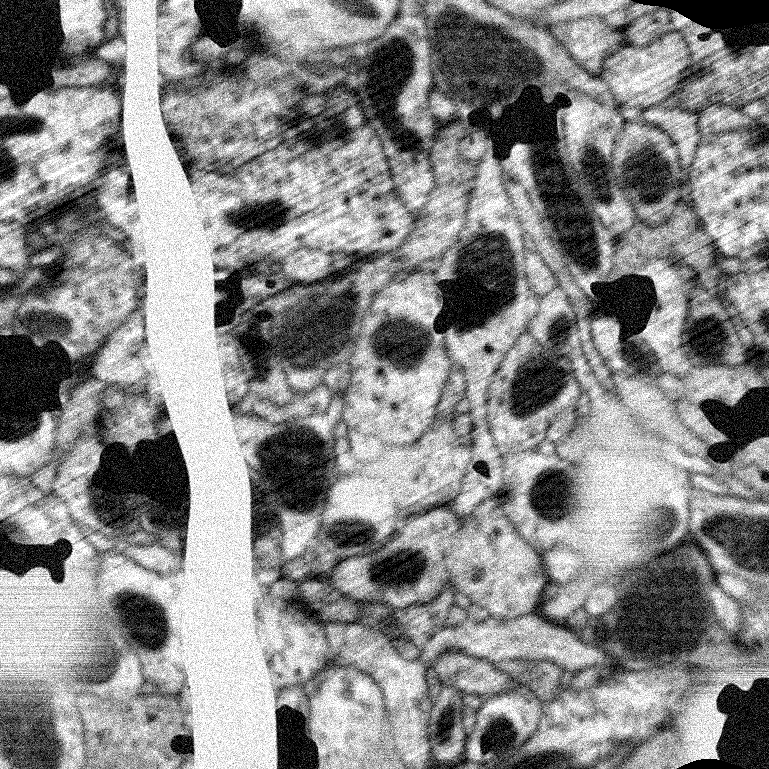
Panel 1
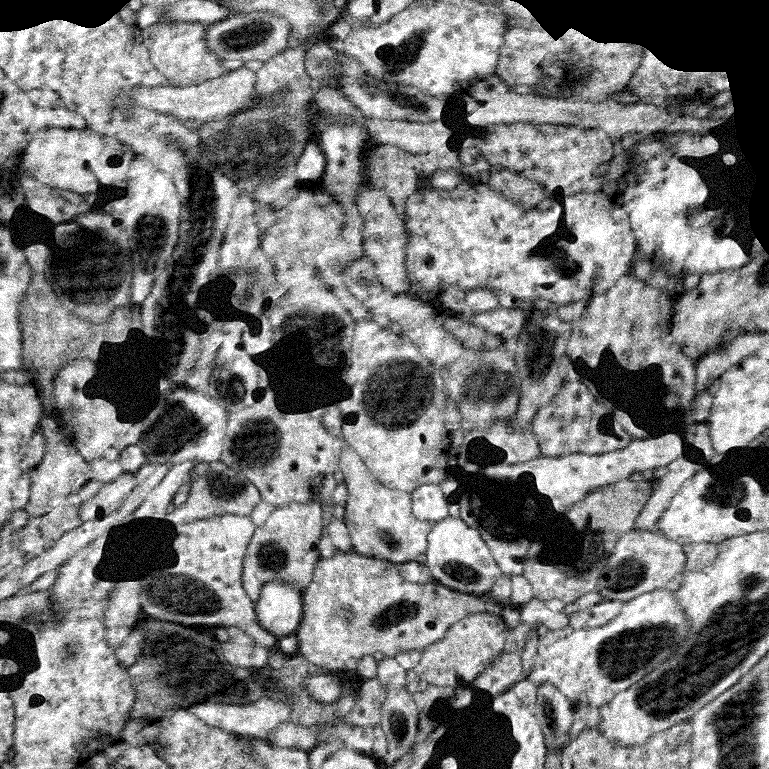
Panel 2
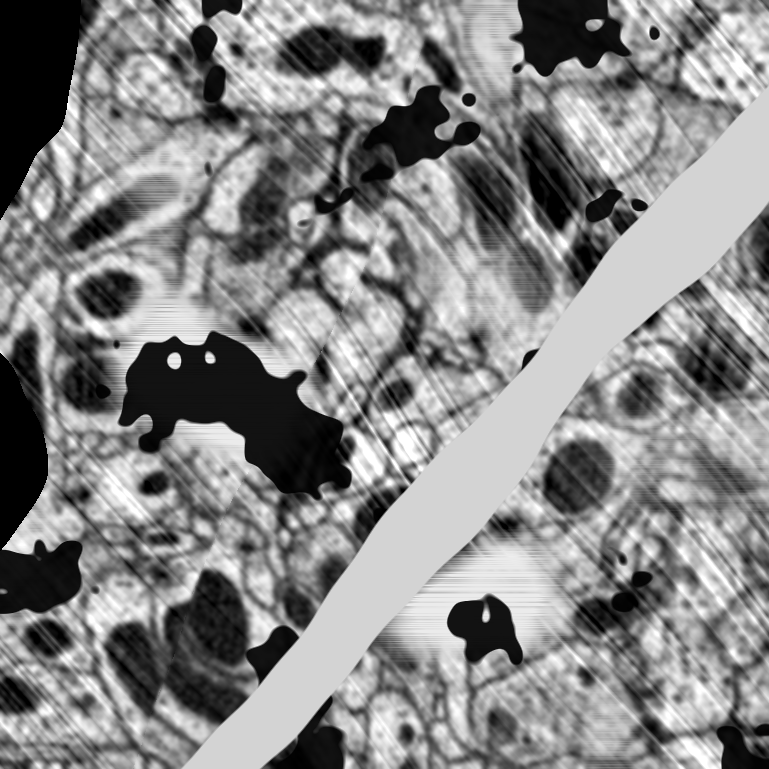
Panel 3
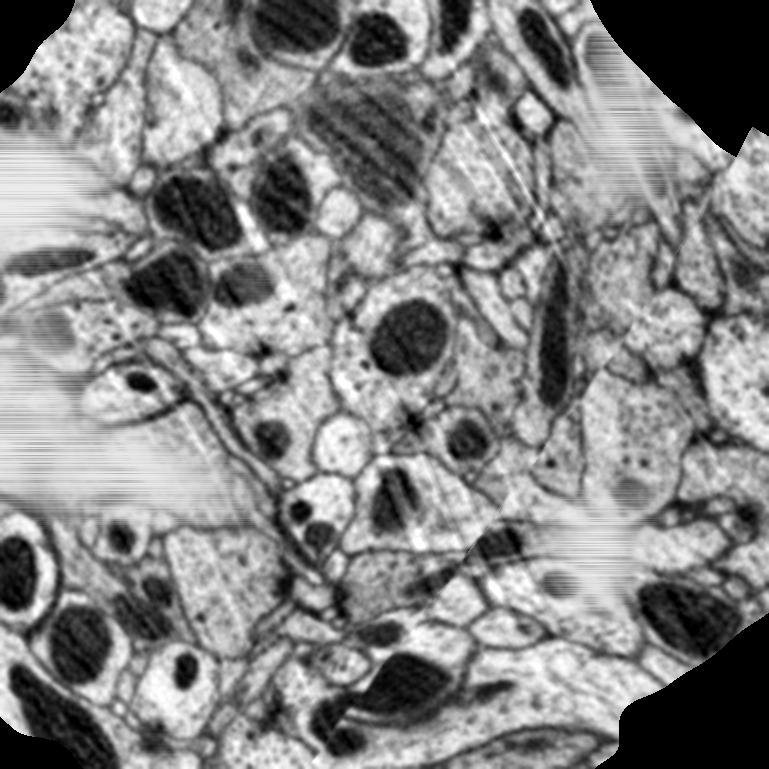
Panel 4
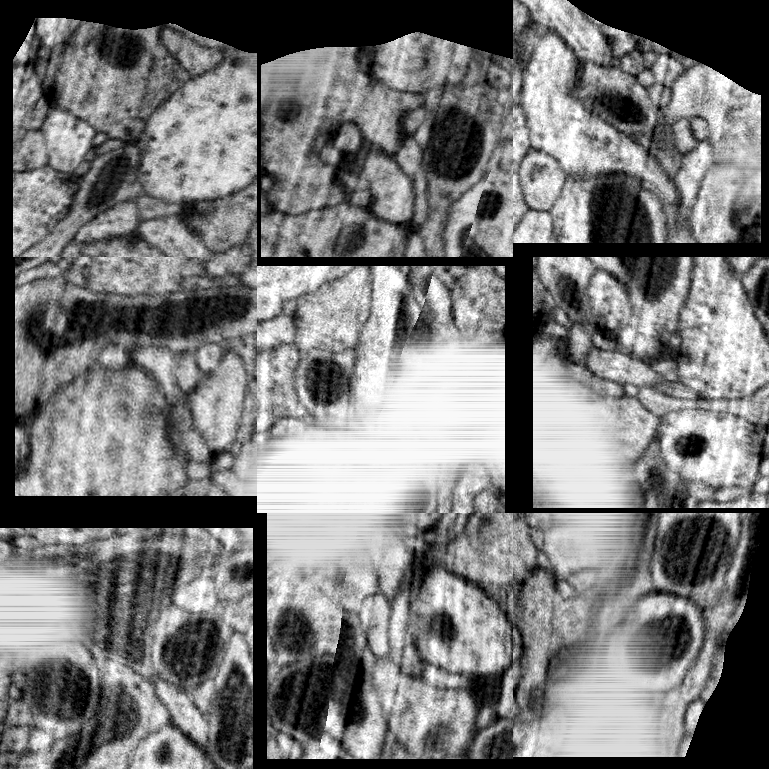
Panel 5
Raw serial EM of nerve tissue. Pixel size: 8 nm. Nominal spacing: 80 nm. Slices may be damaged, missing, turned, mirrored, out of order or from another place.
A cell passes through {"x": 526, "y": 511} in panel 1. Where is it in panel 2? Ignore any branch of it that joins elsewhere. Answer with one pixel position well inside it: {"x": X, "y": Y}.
{"x": 285, "y": 551}

